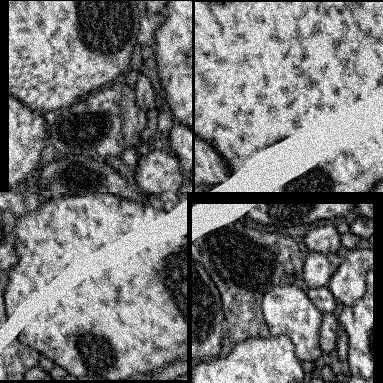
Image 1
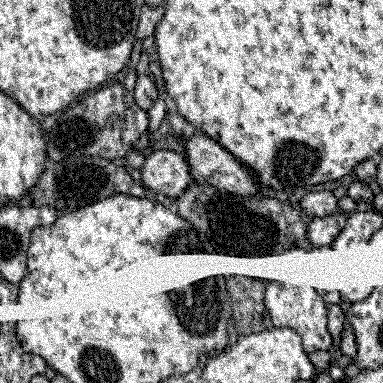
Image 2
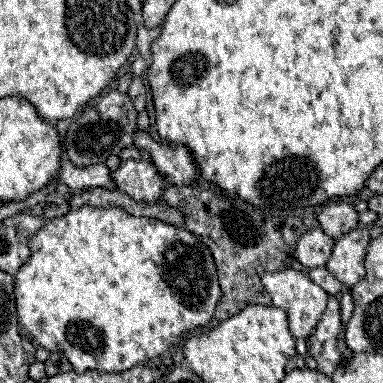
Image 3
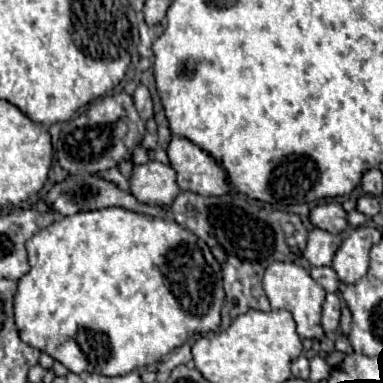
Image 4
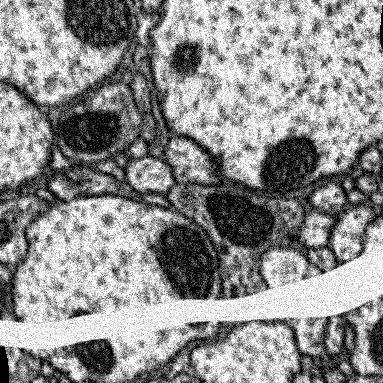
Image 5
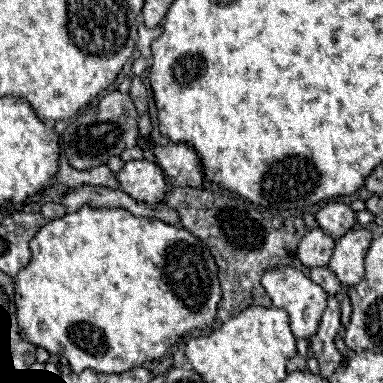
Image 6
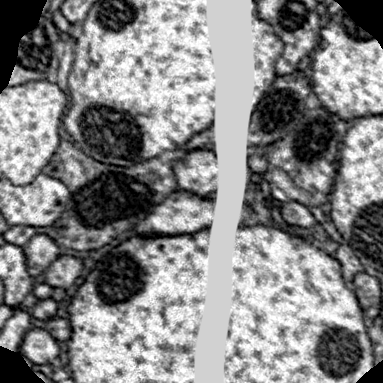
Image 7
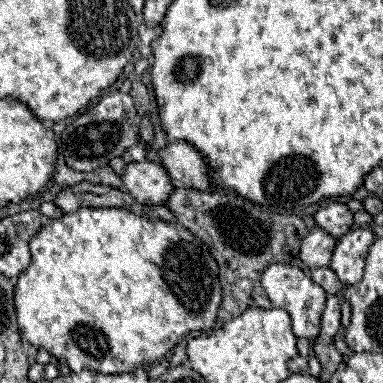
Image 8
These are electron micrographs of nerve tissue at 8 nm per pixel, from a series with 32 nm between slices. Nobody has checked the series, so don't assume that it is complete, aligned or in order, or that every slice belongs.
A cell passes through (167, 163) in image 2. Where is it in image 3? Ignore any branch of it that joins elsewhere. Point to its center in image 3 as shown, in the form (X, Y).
(136, 178)

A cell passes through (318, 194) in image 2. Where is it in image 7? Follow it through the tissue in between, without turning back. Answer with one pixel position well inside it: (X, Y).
(65, 271)

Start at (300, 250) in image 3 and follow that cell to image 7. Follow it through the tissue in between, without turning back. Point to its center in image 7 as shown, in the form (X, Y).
(40, 251)

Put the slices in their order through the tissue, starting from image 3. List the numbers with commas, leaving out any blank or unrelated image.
3, 6, 8, 5, 4, 1, 7, 2

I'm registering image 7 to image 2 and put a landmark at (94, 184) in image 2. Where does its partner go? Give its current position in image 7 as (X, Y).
(267, 119)

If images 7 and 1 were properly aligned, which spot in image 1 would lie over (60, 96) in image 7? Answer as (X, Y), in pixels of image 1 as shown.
(201, 373)

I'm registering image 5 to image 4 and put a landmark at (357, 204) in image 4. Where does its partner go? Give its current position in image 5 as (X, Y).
(353, 183)

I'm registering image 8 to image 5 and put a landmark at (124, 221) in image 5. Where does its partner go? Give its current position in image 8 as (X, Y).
(127, 237)

